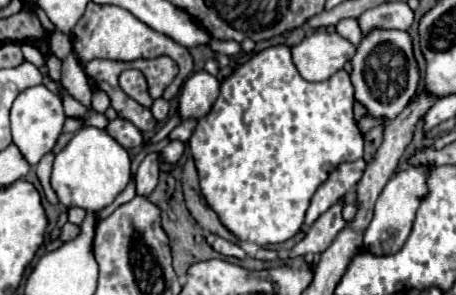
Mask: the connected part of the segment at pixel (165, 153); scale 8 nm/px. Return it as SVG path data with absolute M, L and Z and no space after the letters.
M171 141L167 147L163 147L159 151L159 161L161 163L177 163L183 155L183 149L185 149L185 145L181 141Z

